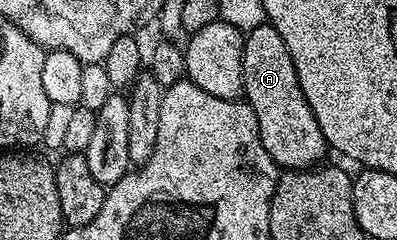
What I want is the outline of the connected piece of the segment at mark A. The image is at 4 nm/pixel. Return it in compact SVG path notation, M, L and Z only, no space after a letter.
M265 24L244 34L242 80L243 97L258 120L262 144L277 167L285 171L307 170L319 163L326 151L326 143L318 128L318 120L314 120L314 112L298 84L294 60L290 60L286 40L278 36L278 28Z

